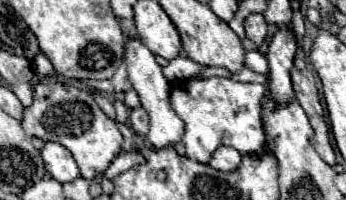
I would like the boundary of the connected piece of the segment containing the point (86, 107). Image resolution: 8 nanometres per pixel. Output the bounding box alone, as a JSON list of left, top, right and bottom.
[22,82,122,180]

